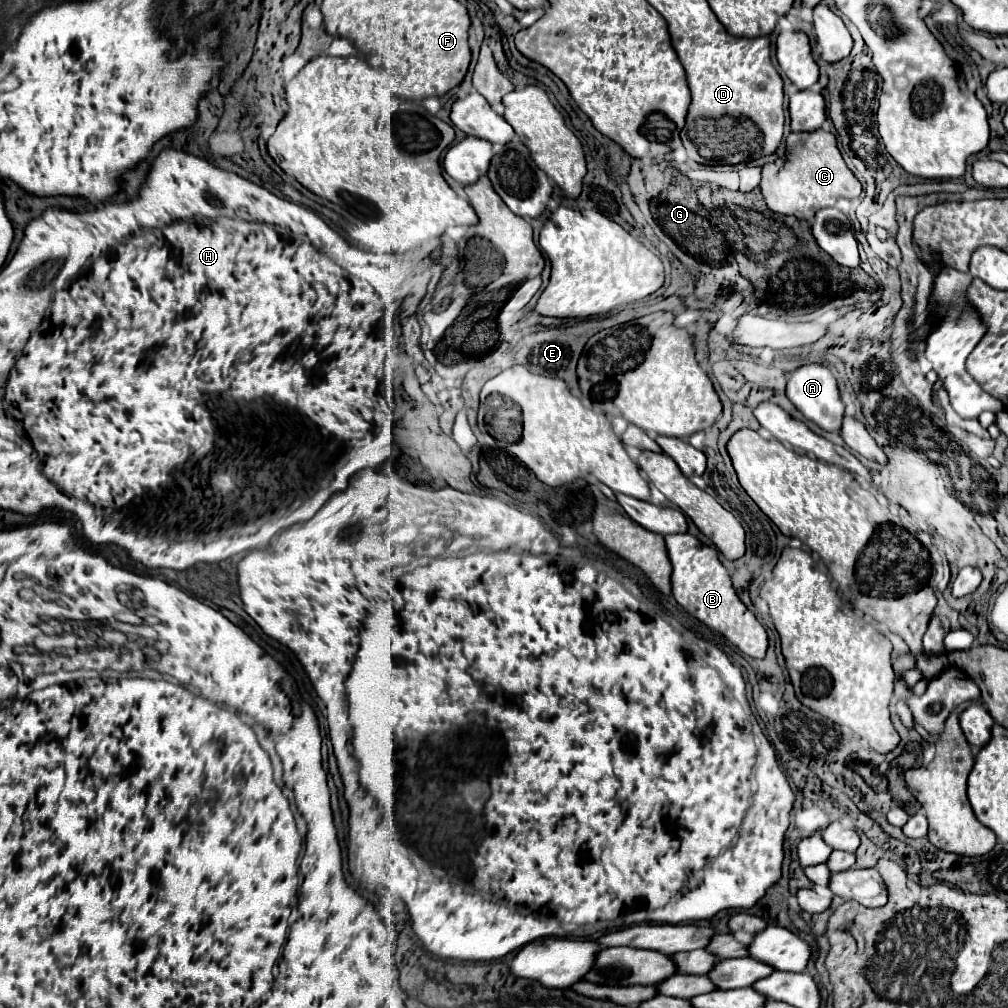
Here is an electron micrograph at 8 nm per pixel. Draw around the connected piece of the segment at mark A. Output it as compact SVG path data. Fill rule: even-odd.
M804 365L804 367L796 369L788 379L786 393L788 393L790 401L796 405L796 409L806 419L816 423L824 431L832 431L832 433L840 431L842 417L844 417L844 403L840 401L836 379L834 379L834 375L830 373L828 367L824 367L824 365Z

